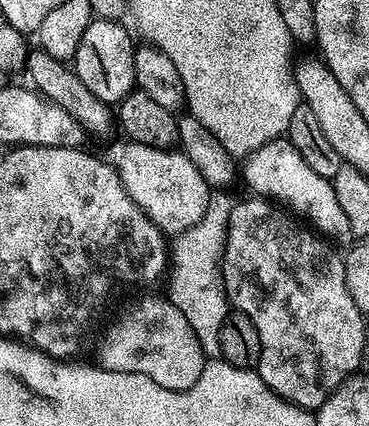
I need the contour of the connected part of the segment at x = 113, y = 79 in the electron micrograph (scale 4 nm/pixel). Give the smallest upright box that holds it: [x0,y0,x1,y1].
[71,22,137,104]

